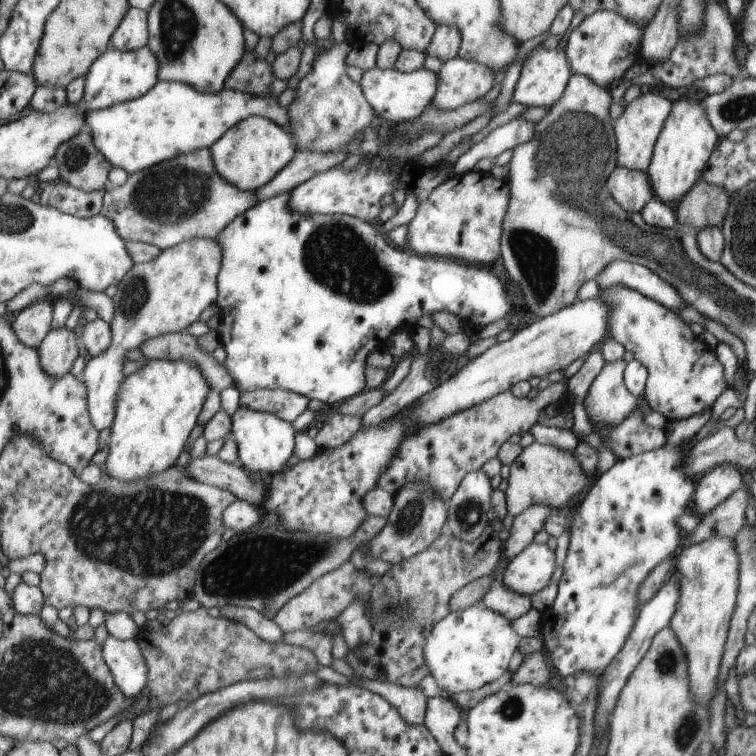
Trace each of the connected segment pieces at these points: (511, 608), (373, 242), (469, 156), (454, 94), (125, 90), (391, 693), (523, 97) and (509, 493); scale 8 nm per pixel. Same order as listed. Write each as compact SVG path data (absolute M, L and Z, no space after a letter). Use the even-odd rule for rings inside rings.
M500 580L492 584L492 588L482 598L481 604L502 614L509 621L524 616L533 607L531 596L518 596L516 592L510 592Z
M282 192L282 194L272 196L268 200L259 201L256 206L238 218L234 218L218 234L218 238L215 238L222 248L222 268L217 276L218 296L215 304L221 320L217 332L221 345L226 350L224 366L230 372L230 376L234 380L234 387L240 393L258 389L282 389L297 392L309 400L316 399L324 404L338 404L338 402L352 398L366 389L364 368L370 352L387 349L387 341L398 330L412 334L422 316L432 316L434 312L448 310L450 314L461 318L464 328L468 329L467 333L472 335L472 331L476 332L476 328L492 324L510 312L508 290L502 284L502 280L492 274L490 266L486 268L479 265L470 266L470 264L462 264L456 259L446 258L446 256L421 255L411 249L401 249L386 238L378 224L371 225L360 218L354 218L354 216L342 214L304 214L302 216L302 214L290 210L290 198L292 198L292 192Z
M514 118L507 124L494 128L488 136L474 144L468 152L464 152L462 158L454 164L454 173L466 174L470 172L473 165L478 164L482 158L495 160L502 154L526 144L534 136L536 122L528 122L522 118Z
M458 56L447 60L438 70L438 92L431 106L454 110L482 98L494 87L495 73L476 60Z
M148 46L132 51L108 49L96 60L85 76L86 84L82 103L86 109L104 110L115 104L130 102L152 91L159 80L161 62Z
M360 677L350 681L358 687L372 690L372 692L383 696L394 708L398 709L402 720L410 726L422 725L425 722L426 704L428 697L419 687L406 688L399 684L380 682Z
M558 47L554 49L534 48L528 55L515 85L512 102L518 102L518 104L528 107L551 107L562 98L567 82L572 75L566 52Z
M564 440L554 446L534 441L510 465L509 483L505 491L507 512L518 516L532 504L546 504L556 511L564 511L564 506L592 481L574 453L568 452Z

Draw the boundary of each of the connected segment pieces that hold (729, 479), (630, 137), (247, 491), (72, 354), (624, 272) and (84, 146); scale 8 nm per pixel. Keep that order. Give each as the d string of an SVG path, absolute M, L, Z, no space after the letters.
M732 464L716 466L698 478L696 484L691 513L699 517L712 512L723 500L744 488L740 470Z
M652 89L645 94L641 93L638 98L625 105L625 112L618 116L618 120L613 120L614 136L617 138L618 167L647 172L658 134L670 110L670 100Z
M202 456L191 459L186 472L200 484L214 485L222 490L229 490L237 499L245 500L253 505L262 505L268 490L266 481L250 478L250 472L245 471L237 463L224 462L216 456Z
M66 326L52 329L40 343L37 352L45 372L60 378L70 372L72 362L78 358L78 340L66 330Z
M614 260L596 276L595 281L602 290L608 290L612 286L630 288L675 313L679 313L686 304L678 289L668 281L662 280L662 277L647 266L638 263Z
M82 132L57 152L52 163L58 166L59 180L86 192L104 188L110 164L97 148L93 134Z

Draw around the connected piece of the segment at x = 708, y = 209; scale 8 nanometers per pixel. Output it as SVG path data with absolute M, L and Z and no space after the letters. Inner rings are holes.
M699 179L679 201L677 220L697 231L721 226L728 212L729 196L726 189Z

